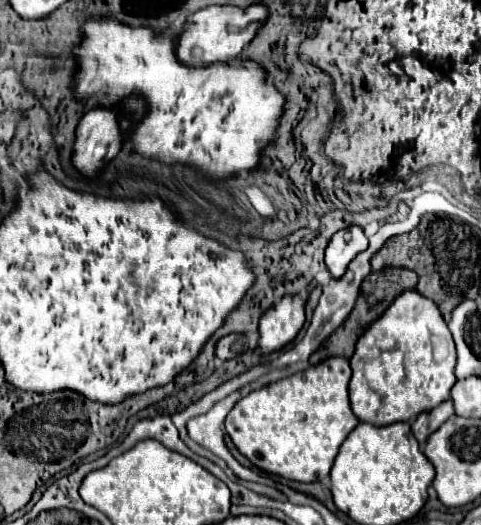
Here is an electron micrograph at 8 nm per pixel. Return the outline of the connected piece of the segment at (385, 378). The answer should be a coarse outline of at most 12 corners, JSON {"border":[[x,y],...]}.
{"border":[[402,292],[358,338],[350,404],[374,426],[450,398],[438,306]]}

